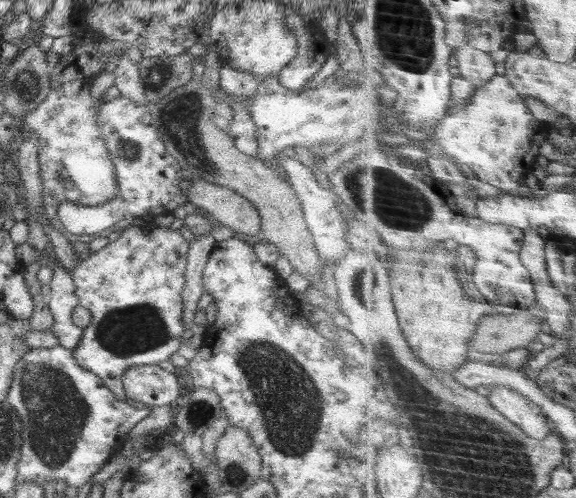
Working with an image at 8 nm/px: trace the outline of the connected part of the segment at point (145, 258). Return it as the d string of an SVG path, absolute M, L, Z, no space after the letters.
M131 226L121 232L118 240L94 253L82 256L81 263L68 270L76 286L75 293L79 306L92 315L92 322L83 328L83 333L73 351L78 366L93 372L116 398L124 401L125 390L121 381L124 371L141 364L160 364L168 360L180 348L180 342L188 335L184 322L182 289L185 283L186 254L190 243L178 230L168 227L141 228Z

